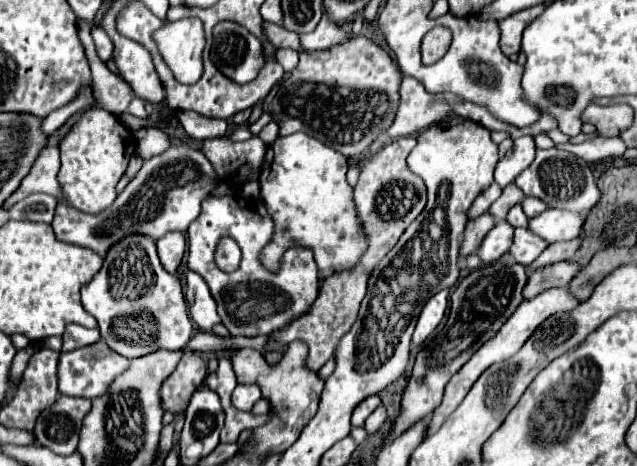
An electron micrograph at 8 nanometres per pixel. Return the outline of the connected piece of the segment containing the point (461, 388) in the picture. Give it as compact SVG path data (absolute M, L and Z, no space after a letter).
M567 287L547 289L545 293L539 293L539 295L533 297L533 299L525 299L525 301L515 309L513 317L511 317L487 343L483 343L483 345L475 351L475 355L461 367L461 373L455 373L455 375L453 375L453 379L449 381L449 385L447 385L447 389L445 389L443 403L433 411L433 417L431 417L431 423L429 423L429 435L435 433L435 431L441 427L441 423L457 409L457 405L463 401L463 397L469 393L469 389L473 387L473 383L479 379L479 375L481 375L489 365L499 363L499 361L505 361L505 359L509 359L511 355L515 355L515 353L523 347L523 343L531 337L531 333L533 333L547 317L555 315L555 313L559 313L559 311L571 311L571 309L575 309L579 303L581 303L581 301L577 301L577 297L573 297Z

